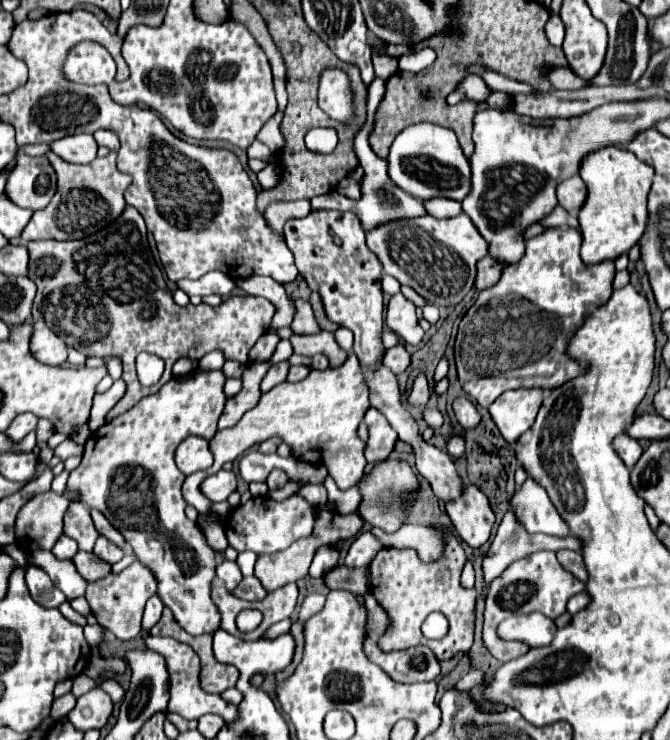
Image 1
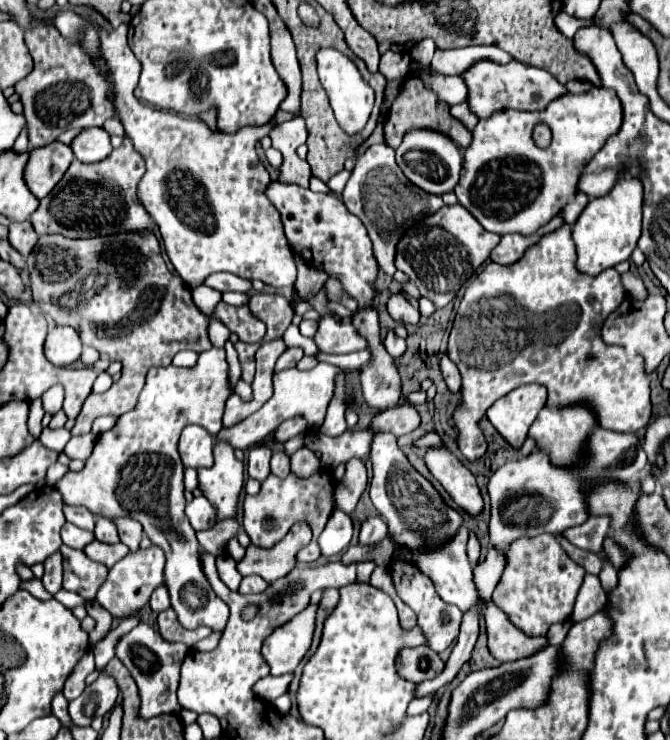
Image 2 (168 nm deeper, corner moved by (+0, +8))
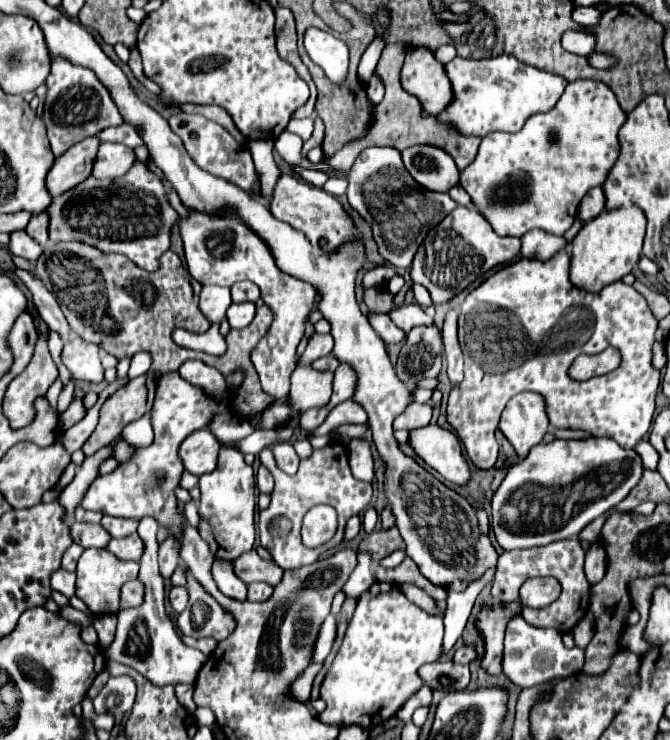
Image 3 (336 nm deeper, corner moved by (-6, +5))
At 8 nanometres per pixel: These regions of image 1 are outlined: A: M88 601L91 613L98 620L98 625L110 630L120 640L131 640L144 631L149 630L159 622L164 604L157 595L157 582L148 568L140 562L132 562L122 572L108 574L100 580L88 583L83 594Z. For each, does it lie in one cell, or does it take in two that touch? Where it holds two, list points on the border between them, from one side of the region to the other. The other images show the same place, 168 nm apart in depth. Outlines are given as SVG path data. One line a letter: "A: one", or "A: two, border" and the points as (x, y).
A: two, border (156, 595), (154, 594), (144, 604), (140, 621), (141, 629)

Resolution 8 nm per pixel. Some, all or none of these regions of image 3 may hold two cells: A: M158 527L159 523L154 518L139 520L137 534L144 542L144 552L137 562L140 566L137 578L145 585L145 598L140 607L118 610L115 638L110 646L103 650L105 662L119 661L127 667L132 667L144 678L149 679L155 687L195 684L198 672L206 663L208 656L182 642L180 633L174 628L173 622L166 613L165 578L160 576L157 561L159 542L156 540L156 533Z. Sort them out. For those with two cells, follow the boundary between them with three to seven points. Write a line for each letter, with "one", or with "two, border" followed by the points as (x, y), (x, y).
A: one

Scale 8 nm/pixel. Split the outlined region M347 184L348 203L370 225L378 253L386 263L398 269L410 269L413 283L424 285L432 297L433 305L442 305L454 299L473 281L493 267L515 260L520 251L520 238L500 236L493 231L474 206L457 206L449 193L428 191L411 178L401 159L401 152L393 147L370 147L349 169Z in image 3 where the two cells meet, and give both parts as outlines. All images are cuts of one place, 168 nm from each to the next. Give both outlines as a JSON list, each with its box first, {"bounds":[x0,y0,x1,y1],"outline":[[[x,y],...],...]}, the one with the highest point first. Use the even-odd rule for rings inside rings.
[{"bounds":[348,147,457,269],"outline":[[[370,147],[349,169],[348,203],[370,225],[378,253],[386,263],[398,269],[411,268],[418,247],[433,227],[447,217],[457,204],[449,193],[428,191],[411,178],[401,159],[401,152],[393,147]]]},{"bounds":[410,206,520,305],"outline":[[[457,206],[428,232],[425,241],[418,247],[412,260],[410,277],[413,283],[424,285],[433,305],[442,305],[454,299],[486,271],[514,261],[520,246],[520,238],[495,233],[474,206]]]}]

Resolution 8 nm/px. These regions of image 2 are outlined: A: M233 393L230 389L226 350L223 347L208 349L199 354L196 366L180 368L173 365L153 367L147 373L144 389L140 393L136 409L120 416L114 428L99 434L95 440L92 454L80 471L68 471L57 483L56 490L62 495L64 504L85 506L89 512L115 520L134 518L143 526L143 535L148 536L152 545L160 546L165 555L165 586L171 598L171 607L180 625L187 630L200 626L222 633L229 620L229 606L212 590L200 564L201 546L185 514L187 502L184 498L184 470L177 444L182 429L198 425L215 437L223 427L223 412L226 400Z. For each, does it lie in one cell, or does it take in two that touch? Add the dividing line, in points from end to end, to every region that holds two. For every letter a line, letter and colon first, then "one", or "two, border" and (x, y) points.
A: one

